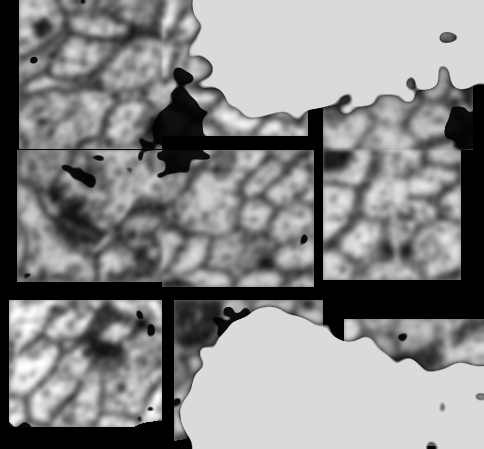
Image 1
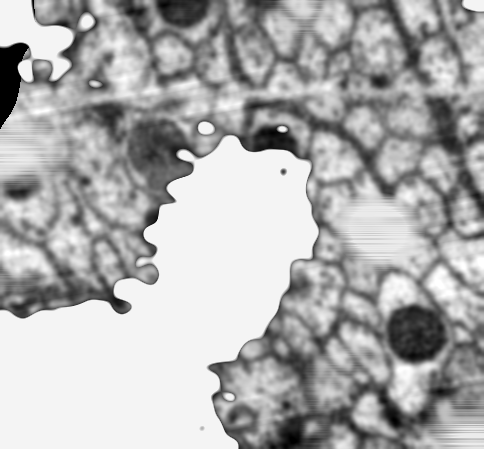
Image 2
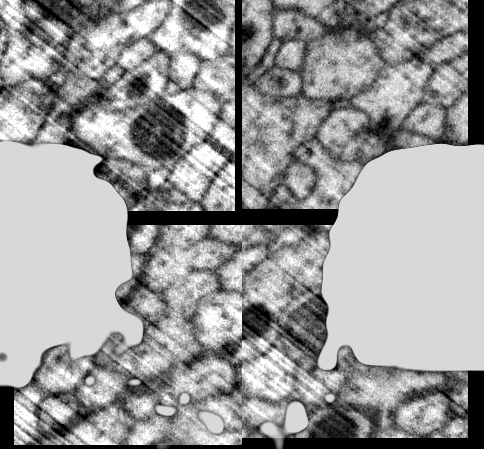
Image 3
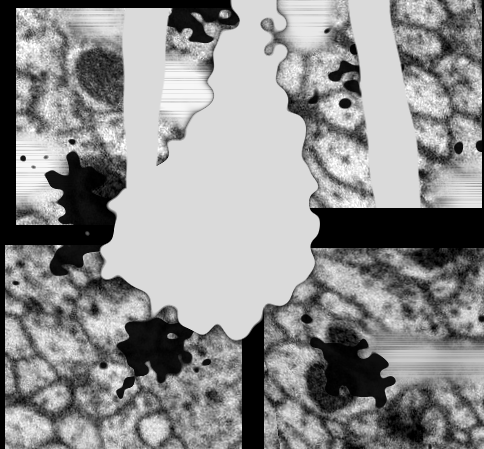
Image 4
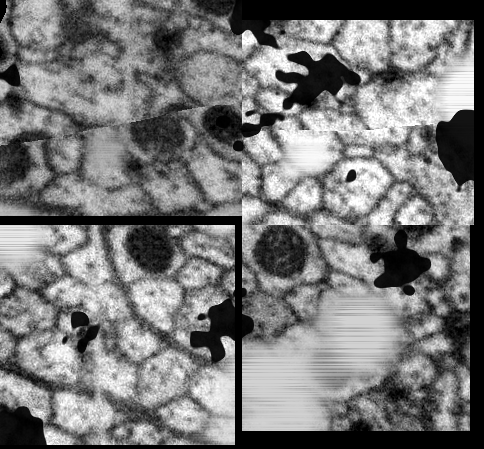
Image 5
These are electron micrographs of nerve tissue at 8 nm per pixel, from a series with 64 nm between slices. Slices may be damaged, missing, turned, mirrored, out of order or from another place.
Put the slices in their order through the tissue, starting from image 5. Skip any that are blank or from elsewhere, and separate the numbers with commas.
5, 4, 3, 2, 1

